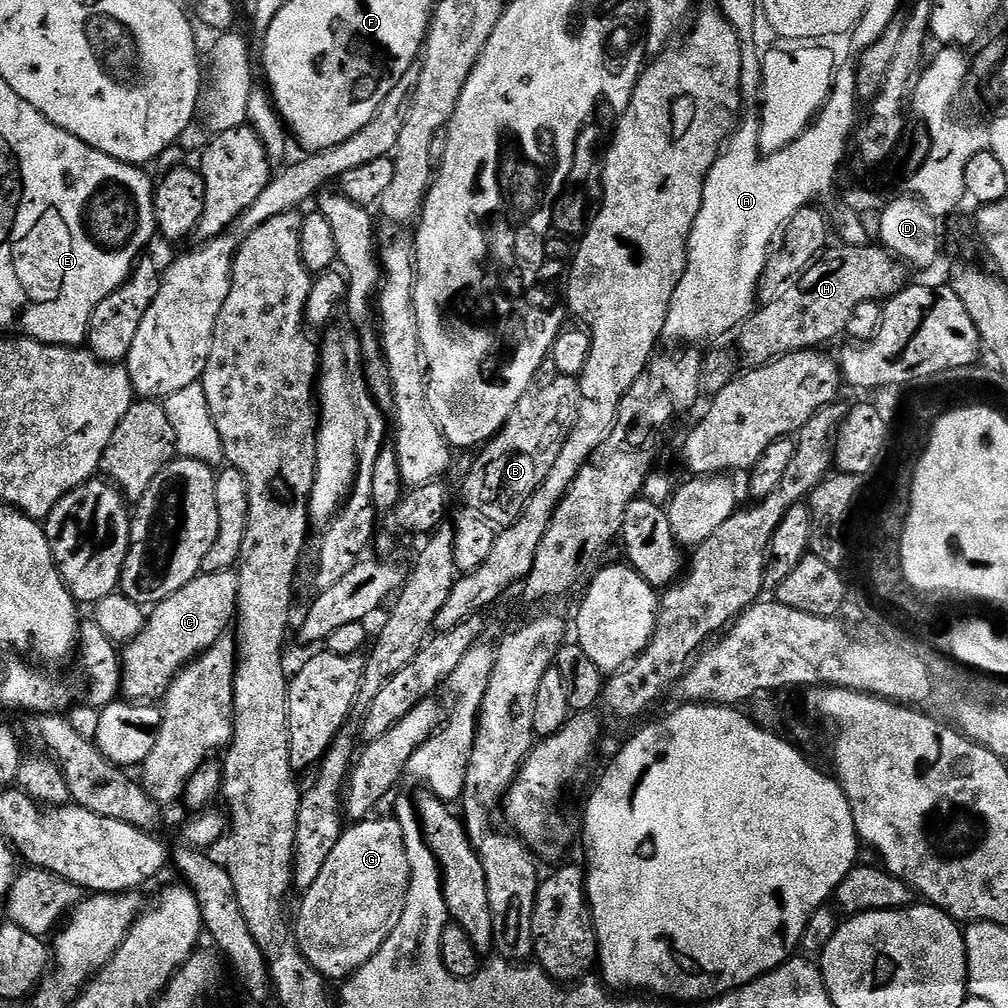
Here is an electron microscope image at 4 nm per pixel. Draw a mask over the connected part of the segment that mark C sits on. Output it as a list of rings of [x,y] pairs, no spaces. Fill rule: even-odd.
[[[235,571],[204,572],[195,576],[178,594],[170,594],[161,604],[155,605],[147,613],[144,629],[129,644],[122,648],[122,671],[120,687],[123,695],[133,702],[156,702],[168,692],[174,678],[186,665],[201,656],[207,648],[212,648],[229,631],[236,618],[236,595],[239,575]]]

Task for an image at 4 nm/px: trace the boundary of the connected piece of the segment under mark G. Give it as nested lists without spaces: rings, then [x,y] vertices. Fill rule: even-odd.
[[[365,818],[345,827],[338,846],[330,850],[330,858],[326,858],[326,866],[322,866],[322,874],[318,874],[318,879],[303,893],[300,913],[294,916],[296,941],[302,954],[306,954],[310,966],[326,978],[347,978],[357,972],[382,947],[386,938],[390,938],[394,926],[402,922],[402,910],[406,910],[410,870],[402,826],[395,818],[376,819]]]

